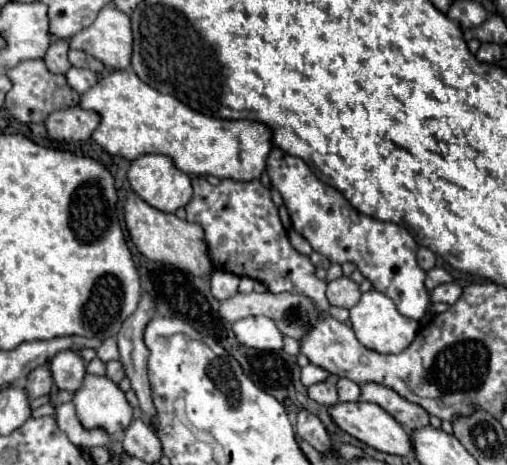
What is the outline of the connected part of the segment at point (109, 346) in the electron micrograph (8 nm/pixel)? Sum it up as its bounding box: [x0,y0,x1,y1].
[97,338,119,362]

